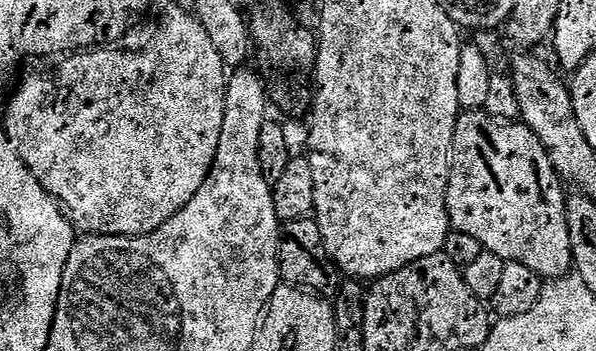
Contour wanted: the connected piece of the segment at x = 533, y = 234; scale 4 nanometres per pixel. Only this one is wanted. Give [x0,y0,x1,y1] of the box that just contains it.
[447,109,573,280]

